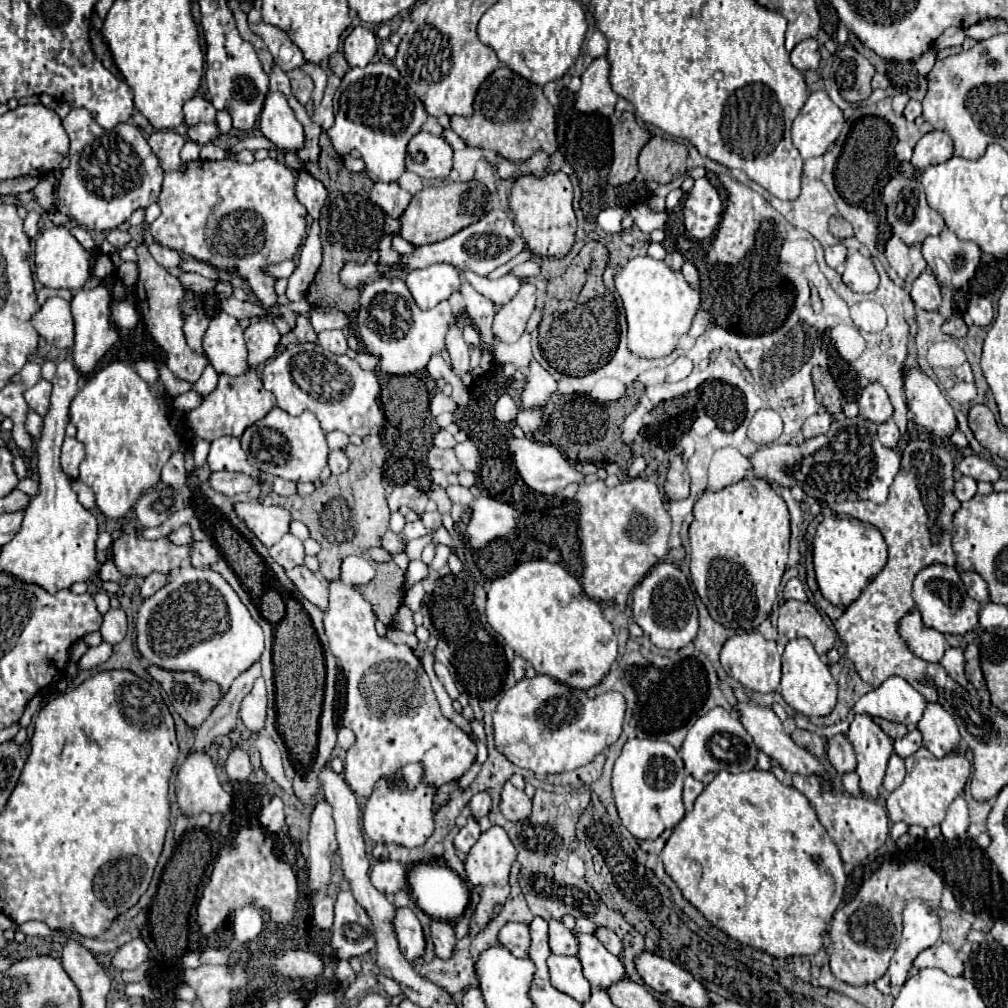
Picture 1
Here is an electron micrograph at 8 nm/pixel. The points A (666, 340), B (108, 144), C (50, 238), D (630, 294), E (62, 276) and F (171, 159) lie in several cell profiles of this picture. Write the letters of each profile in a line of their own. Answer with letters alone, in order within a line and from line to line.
A D
B
C E
F

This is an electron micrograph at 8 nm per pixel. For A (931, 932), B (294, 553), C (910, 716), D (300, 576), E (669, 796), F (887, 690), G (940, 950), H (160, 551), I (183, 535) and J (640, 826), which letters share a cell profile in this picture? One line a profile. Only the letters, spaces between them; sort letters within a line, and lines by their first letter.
A
B
C F
D
E J
G
H
I

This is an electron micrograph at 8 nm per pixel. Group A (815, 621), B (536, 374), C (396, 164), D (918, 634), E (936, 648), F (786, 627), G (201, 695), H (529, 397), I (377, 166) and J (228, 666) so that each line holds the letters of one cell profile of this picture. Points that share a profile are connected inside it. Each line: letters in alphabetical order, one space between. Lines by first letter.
A F
B H
C I
D E
G
J

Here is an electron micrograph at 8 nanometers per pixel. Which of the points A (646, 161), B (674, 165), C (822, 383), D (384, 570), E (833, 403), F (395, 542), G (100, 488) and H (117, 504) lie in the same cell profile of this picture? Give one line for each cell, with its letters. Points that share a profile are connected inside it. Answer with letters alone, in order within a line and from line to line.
A B
C E
D
F
G H

